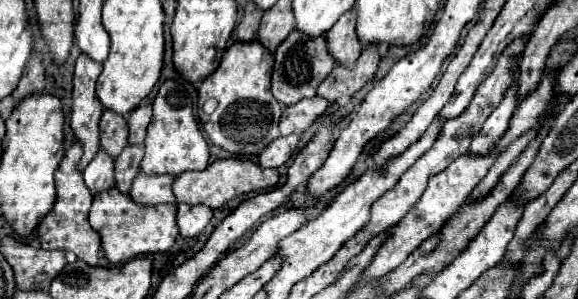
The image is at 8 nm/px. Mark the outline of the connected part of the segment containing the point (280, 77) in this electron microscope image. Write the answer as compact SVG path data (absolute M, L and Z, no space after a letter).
M293 30L285 42L275 50L275 66L273 66L273 96L283 106L293 106L303 98L313 98L317 94L317 86L327 78L333 70L335 62L327 52L327 42L323 36L309 40L299 30Z

